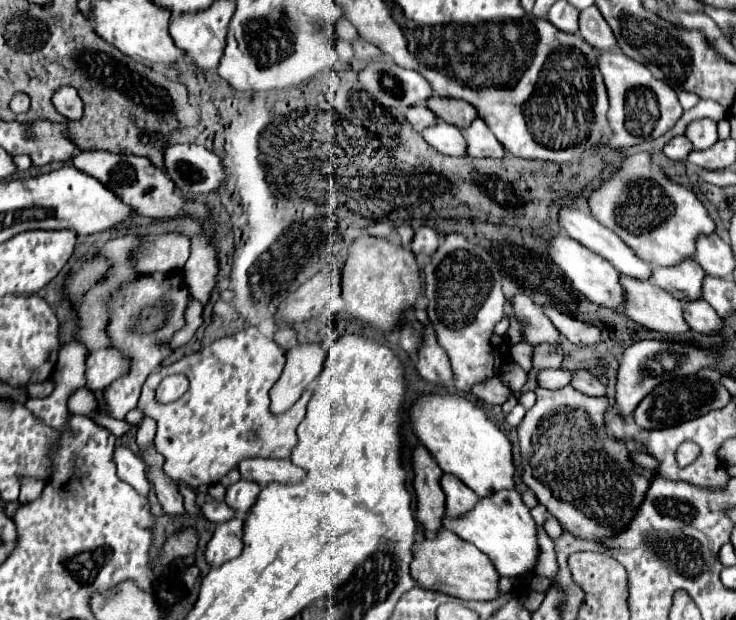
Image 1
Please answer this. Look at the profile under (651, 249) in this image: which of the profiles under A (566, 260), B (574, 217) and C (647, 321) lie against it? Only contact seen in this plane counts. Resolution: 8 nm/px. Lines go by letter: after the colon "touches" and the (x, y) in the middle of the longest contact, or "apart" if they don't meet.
A: apart
B: touches (619, 237)
C: apart

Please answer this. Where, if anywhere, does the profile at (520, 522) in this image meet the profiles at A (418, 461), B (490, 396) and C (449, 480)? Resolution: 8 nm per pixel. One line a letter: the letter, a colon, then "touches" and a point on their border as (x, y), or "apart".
A: touches (441, 520)
B: apart
C: touches (463, 511)

